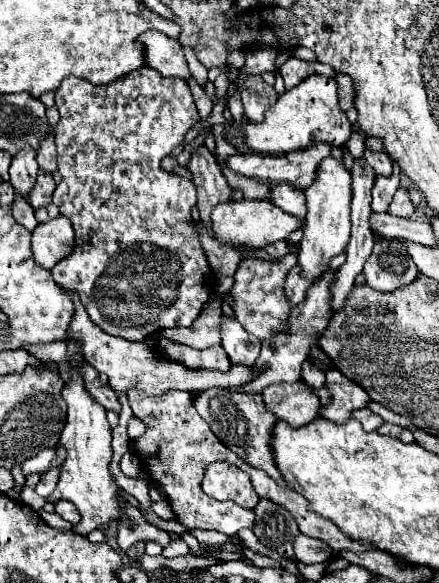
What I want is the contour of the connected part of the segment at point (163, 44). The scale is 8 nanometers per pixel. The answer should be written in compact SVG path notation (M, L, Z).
M153 30L153 32L141 34L137 42L143 44L145 62L149 68L157 70L161 76L179 76L187 80L189 68L187 68L187 60L177 40L167 38L165 34Z

